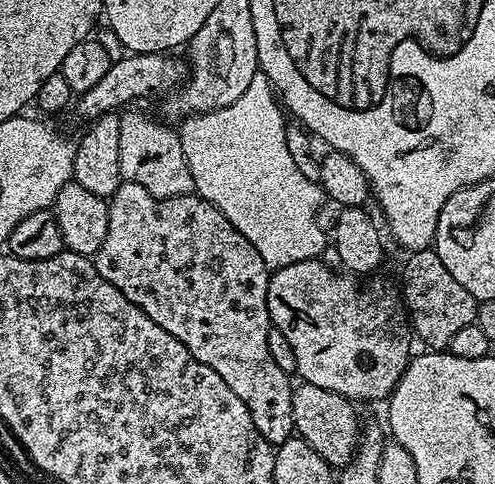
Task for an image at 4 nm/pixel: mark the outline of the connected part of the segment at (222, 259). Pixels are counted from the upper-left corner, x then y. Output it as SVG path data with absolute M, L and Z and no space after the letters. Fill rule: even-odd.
M123 181L108 205L107 237L103 237L103 245L99 245L96 255L92 256L95 269L111 281L127 301L143 309L155 325L167 329L171 337L178 339L195 361L203 361L203 365L215 369L215 373L227 381L227 389L234 391L239 401L247 405L255 429L263 433L268 443L276 445L290 439L294 434L291 413L294 384L290 376L275 365L267 349L267 333L271 326L267 289L271 271L265 266L263 257L259 257L255 245L251 245L215 205L196 193L156 199L143 185Z

